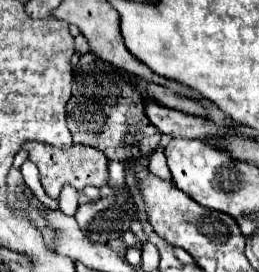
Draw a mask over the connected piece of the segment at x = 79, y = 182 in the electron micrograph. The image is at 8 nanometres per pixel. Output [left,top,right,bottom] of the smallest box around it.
[22,141,108,199]

